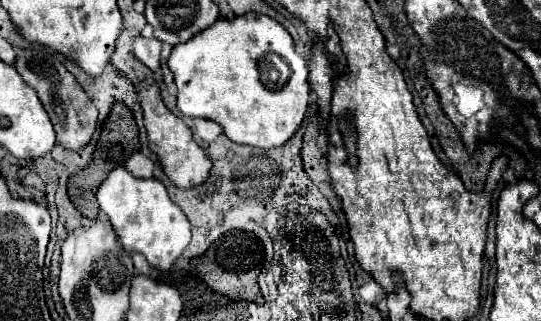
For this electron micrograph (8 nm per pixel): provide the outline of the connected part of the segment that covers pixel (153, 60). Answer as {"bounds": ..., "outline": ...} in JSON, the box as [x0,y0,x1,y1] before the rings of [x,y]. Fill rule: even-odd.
{"bounds":[133,36,163,72],"outline":[[[139,36],[139,38],[133,42],[133,54],[135,54],[145,66],[149,66],[153,72],[157,72],[157,70],[161,68],[161,62],[159,62],[161,46],[163,46],[163,44],[161,44],[159,40],[155,40],[155,38],[147,40],[147,38]]]}

